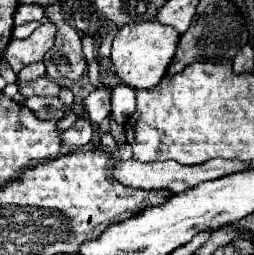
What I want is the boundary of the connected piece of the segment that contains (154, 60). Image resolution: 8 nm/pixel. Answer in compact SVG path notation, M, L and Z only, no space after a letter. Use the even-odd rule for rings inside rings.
M158 21L122 25L114 35L114 43L112 43L112 55L110 55L112 67L120 77L120 81L130 85L132 89L152 89L166 75L168 65L172 63L174 51L178 47L178 39L180 33L176 29L162 25Z

